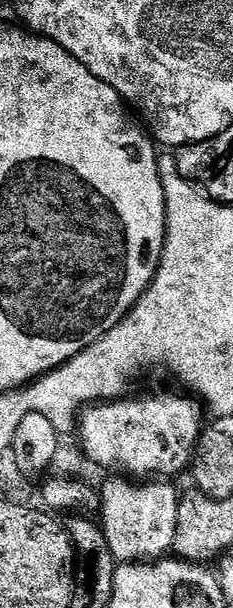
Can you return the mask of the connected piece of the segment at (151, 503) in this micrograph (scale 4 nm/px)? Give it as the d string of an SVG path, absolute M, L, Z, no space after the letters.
M112 474L102 487L102 507L98 520L102 525L110 554L116 562L151 562L167 557L172 552L174 530L178 526L177 508L181 493L175 492L168 482L137 482L124 474Z

